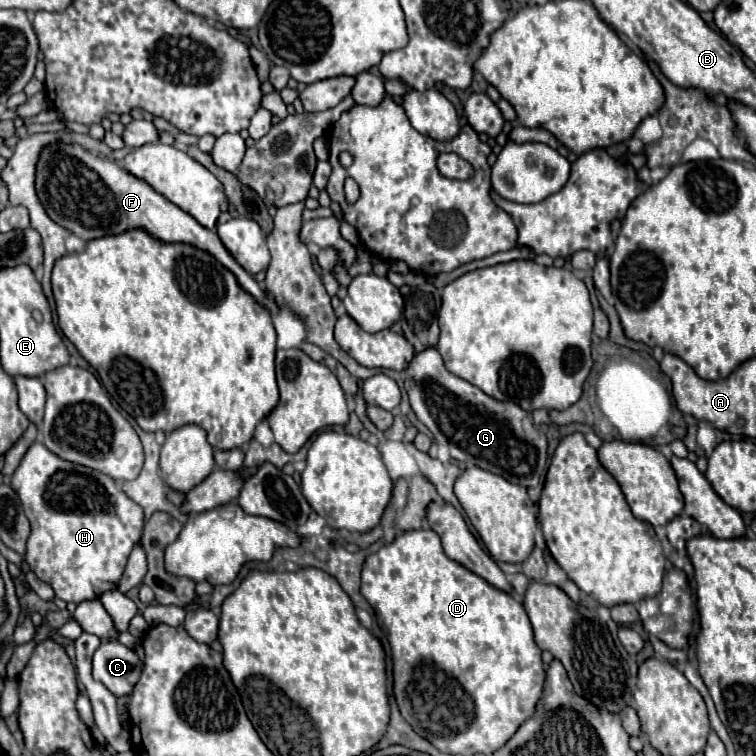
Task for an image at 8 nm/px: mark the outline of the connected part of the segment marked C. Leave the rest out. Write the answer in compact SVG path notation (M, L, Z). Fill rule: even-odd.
M104 640L100 644L92 658L92 664L94 680L102 682L116 698L132 694L144 668L142 660L132 648L110 640Z

